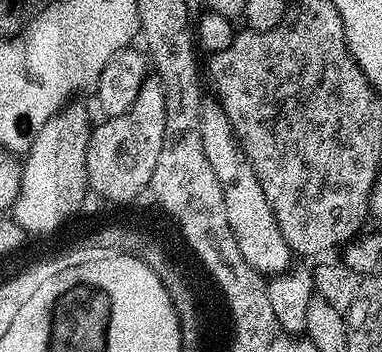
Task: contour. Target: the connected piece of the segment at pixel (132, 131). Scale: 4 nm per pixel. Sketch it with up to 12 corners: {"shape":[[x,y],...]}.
{"shape":[[161,79],[92,127],[89,190],[132,203],[163,148]]}

